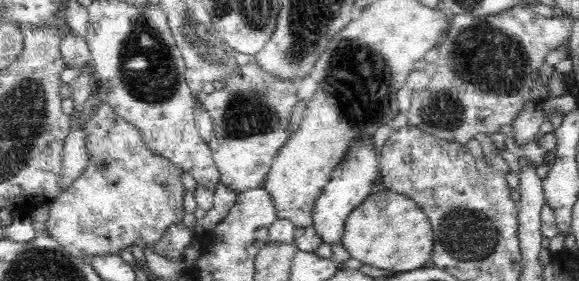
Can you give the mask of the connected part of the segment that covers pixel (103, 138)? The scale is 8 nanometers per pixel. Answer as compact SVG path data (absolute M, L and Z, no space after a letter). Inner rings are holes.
M68 34L62 39L59 52L66 68L88 69L95 85L87 100L88 110L79 121L80 133L84 136L85 165L72 186L49 203L50 218L45 224L48 236L58 241L65 252L91 264L96 260L103 260L104 257L120 257L120 253L131 251L131 247L150 249L154 254L163 256L164 238L172 228L182 223L185 215L186 189L182 184L182 177L187 170L171 158L156 153L144 136L143 130L135 122L128 121L127 117L116 113L108 95L108 88L103 85L102 77L99 77L95 70L95 61L85 38Z

